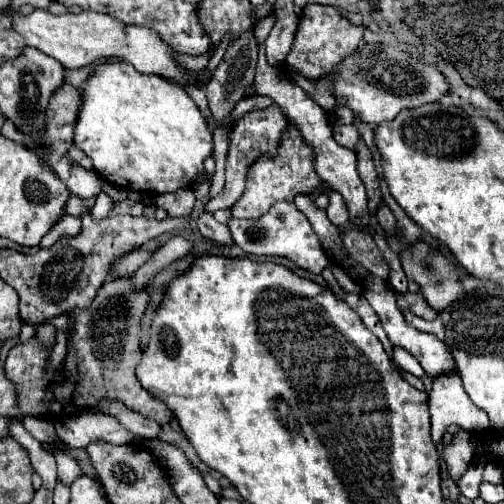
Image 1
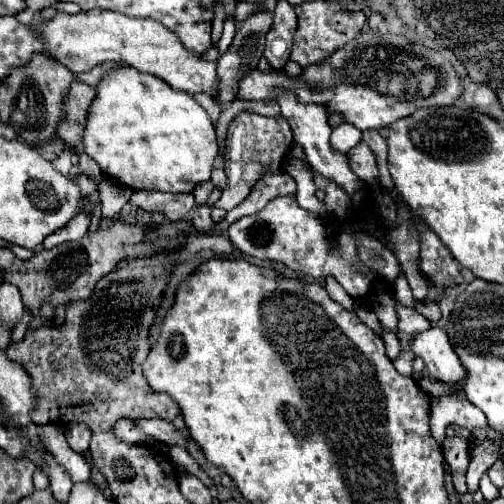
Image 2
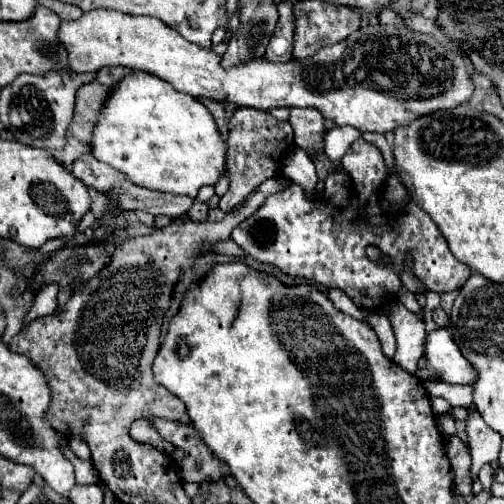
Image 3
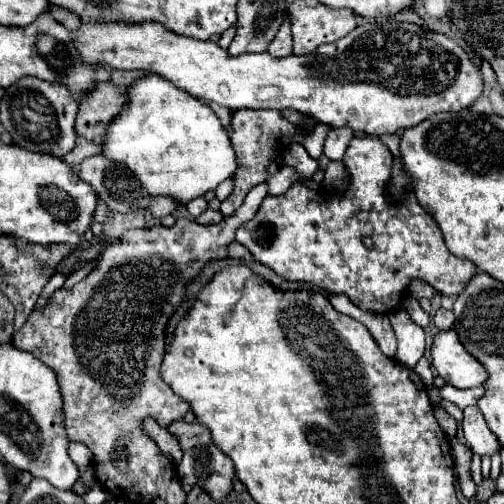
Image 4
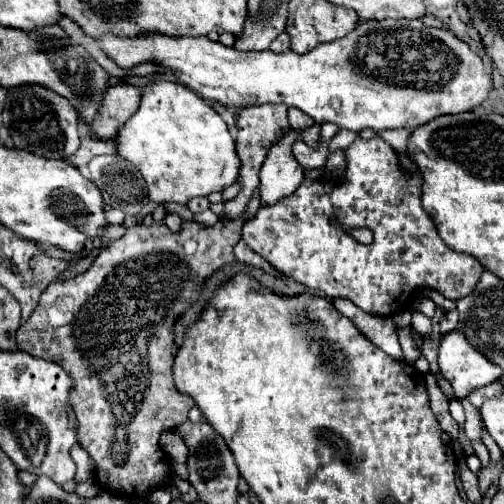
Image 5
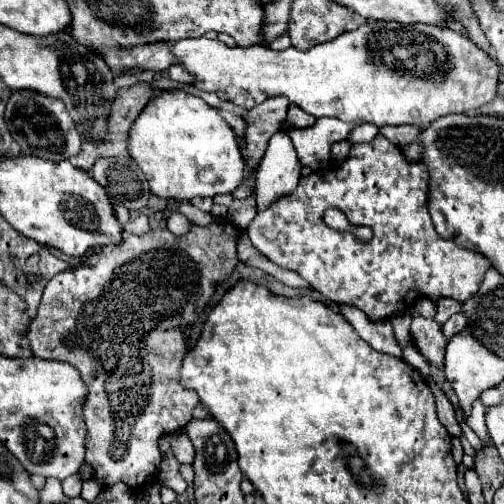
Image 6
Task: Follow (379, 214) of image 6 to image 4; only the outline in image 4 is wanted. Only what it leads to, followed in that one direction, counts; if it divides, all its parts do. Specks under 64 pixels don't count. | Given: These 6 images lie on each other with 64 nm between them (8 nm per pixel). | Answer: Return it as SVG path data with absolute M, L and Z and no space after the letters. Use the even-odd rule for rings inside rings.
M372 136L352 138L342 161L352 179L352 186L348 188L344 198L325 190L312 191L306 184L296 182L286 194L266 196L256 216L236 230L236 242L248 248L248 252L258 262L272 268L282 278L294 282L310 282L318 288L328 290L330 294L342 292L358 308L368 312L390 312L398 308L404 298L402 292L406 292L406 286L412 278L428 282L438 294L458 296L472 274L476 274L476 266L470 260L450 254L438 224L422 206L418 206L418 200L412 192L398 202L388 202L386 186L390 182L392 154L382 144L382 140ZM366 238L374 242L372 248L364 246Z

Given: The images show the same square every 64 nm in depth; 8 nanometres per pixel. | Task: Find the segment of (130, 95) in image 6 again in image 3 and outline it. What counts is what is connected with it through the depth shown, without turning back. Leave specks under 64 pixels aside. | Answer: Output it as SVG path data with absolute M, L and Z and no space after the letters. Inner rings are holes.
M100 82L82 84L76 90L76 104L74 104L74 118L68 126L68 134L80 142L90 142L94 122L98 118L98 110L102 100L106 98L108 88Z

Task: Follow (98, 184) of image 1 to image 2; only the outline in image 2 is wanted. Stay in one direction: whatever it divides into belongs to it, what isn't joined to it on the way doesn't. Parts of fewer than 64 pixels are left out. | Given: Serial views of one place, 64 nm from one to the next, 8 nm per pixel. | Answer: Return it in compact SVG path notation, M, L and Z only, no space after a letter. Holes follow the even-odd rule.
M78 174L78 176L74 176L72 180L74 180L76 186L80 188L82 196L88 196L88 194L92 194L92 192L98 190L98 182L92 180L92 178L88 178L88 176L84 176L84 174Z

